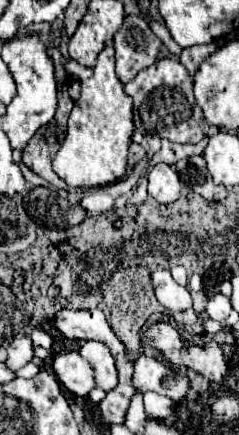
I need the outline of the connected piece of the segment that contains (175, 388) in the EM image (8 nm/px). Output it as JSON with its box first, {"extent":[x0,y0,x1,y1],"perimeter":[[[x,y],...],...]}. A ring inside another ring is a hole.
{"extent":[132,354,188,402],"perimeter":[[[144,354],[134,362],[132,386],[136,392],[154,390],[174,402],[180,402],[188,392],[188,380],[182,372],[172,370],[166,362]]]}

